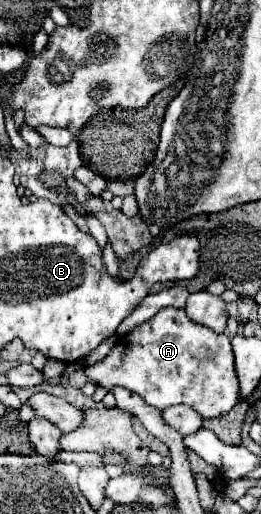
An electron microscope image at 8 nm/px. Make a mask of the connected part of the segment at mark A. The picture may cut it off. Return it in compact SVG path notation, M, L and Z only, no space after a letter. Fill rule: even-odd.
M176 308L160 310L154 318L122 336L104 360L84 368L84 374L108 392L116 386L128 388L158 410L184 402L204 420L228 414L240 400L230 338L192 322L184 310Z

